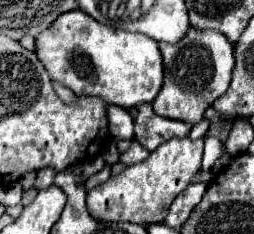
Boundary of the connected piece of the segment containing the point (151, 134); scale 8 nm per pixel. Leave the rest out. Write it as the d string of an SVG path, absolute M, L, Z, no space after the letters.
M152 104L138 106L138 116L134 120L134 136L150 152L156 150L160 144L164 144L170 138L188 136L190 128L192 128L192 124L156 116L152 110Z

